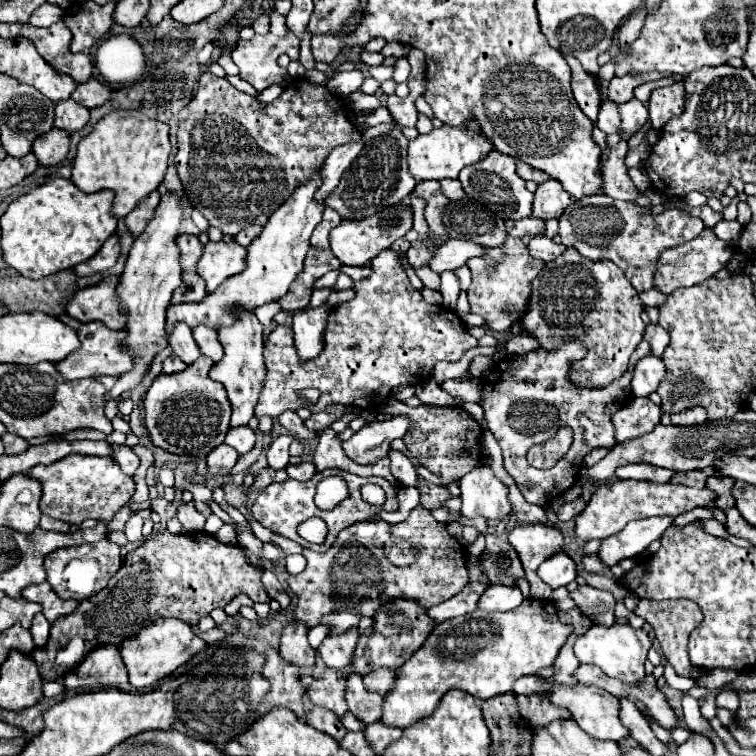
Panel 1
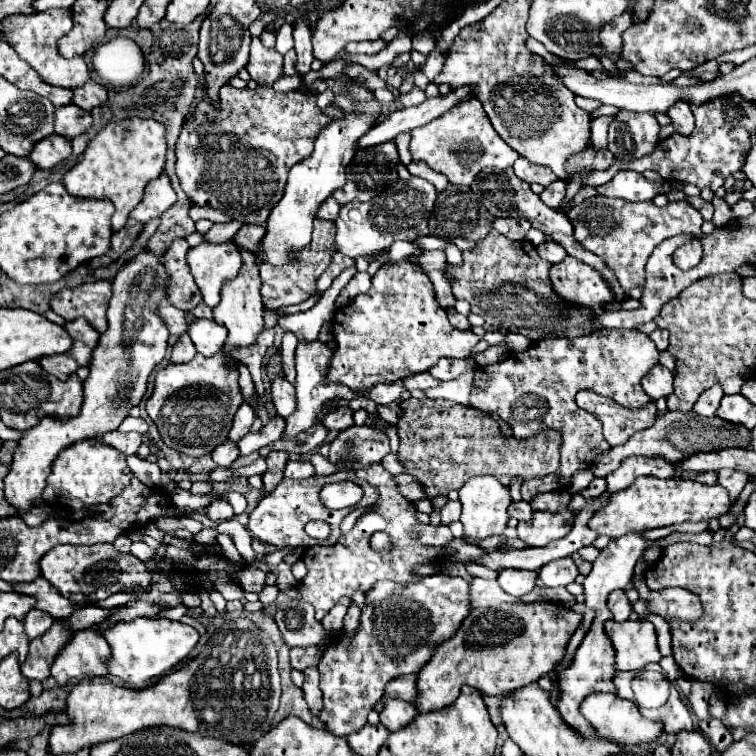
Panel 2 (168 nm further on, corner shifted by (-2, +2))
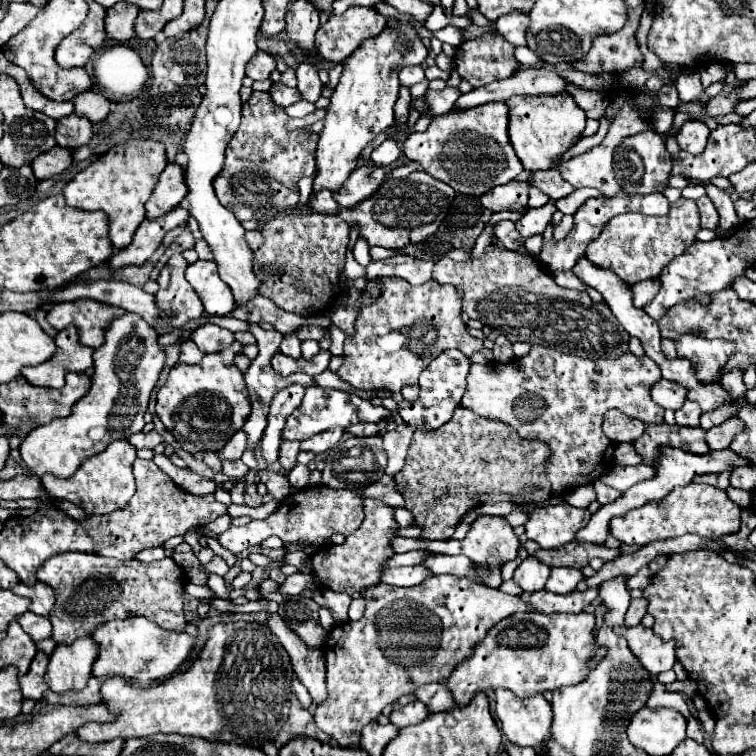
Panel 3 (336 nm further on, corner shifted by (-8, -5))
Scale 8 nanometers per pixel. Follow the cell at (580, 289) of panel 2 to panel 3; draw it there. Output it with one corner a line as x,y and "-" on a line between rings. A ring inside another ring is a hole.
560,271
560,273
554,273
554,281
562,287
568,287
568,289
578,289
578,291
586,291
588,285
574,273
574,271

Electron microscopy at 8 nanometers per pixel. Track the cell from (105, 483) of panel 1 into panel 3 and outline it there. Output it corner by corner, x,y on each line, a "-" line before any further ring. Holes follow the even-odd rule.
116,441
108,445
102,453
96,453
80,465
80,469
68,477
68,479
58,479
58,477
44,477
42,487
46,489
50,499
66,499
78,507
82,507
88,515
106,515
116,509
124,509
132,495
136,493
134,485
134,475
132,475
132,463
136,459
136,447
132,447
128,441

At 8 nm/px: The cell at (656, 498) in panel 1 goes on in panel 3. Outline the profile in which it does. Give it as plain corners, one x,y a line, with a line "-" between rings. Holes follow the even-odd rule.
684,485
676,487
660,501
648,501
638,509
628,511
624,517
614,517
610,521
610,535
626,545
646,545
650,541
678,537
684,533
696,533
700,537
722,537
736,533
740,529
740,507
732,503
726,491
720,491
710,485

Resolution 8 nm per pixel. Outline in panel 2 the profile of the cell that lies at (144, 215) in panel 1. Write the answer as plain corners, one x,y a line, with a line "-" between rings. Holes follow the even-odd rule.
162,172
162,176
148,182
148,186
144,190
144,198
130,212
130,218
138,220
138,222
148,222
152,218
162,216
174,202
176,202
176,192
170,186
168,174

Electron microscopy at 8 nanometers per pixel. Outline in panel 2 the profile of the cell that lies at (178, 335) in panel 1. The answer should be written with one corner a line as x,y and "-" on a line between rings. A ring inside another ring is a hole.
166,298
162,302
158,302
158,314
166,322
166,328
168,328
170,334
180,336
180,334
184,334
188,330
188,318
186,318
186,314
182,310
174,308

